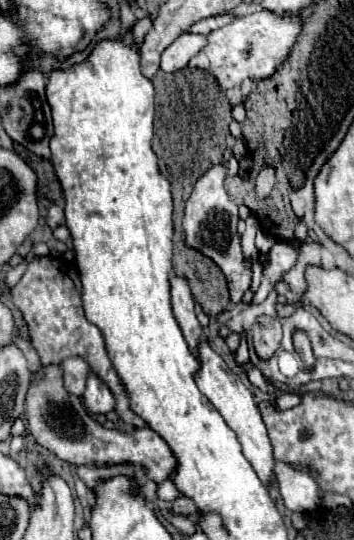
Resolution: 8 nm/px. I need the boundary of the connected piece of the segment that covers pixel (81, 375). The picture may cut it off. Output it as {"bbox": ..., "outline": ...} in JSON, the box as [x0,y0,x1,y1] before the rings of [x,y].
{"bbox":[59,357,89,397],"outline":[[[69,357],[59,367],[63,369],[63,385],[67,385],[67,391],[81,397],[85,391],[85,379],[89,375],[87,363],[81,357]]]}

